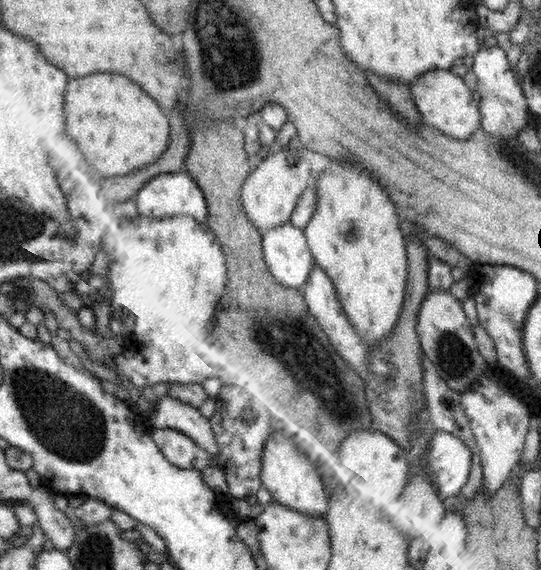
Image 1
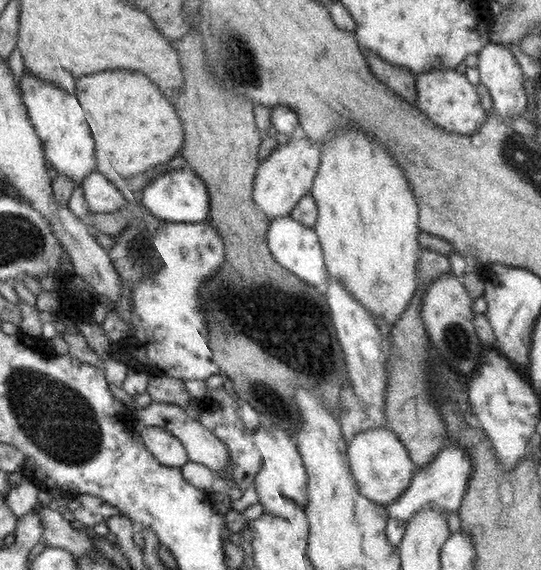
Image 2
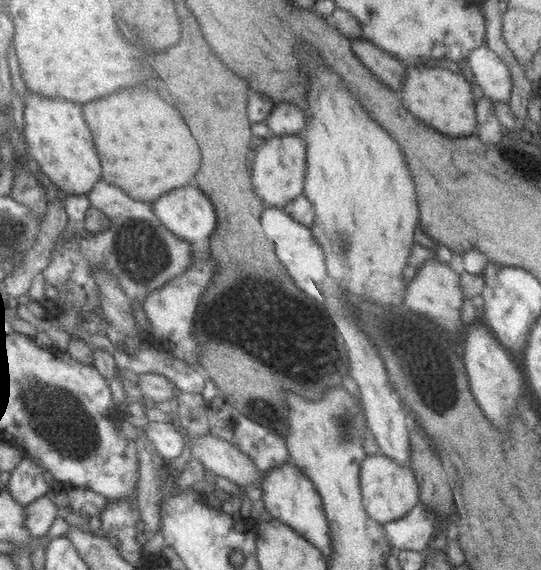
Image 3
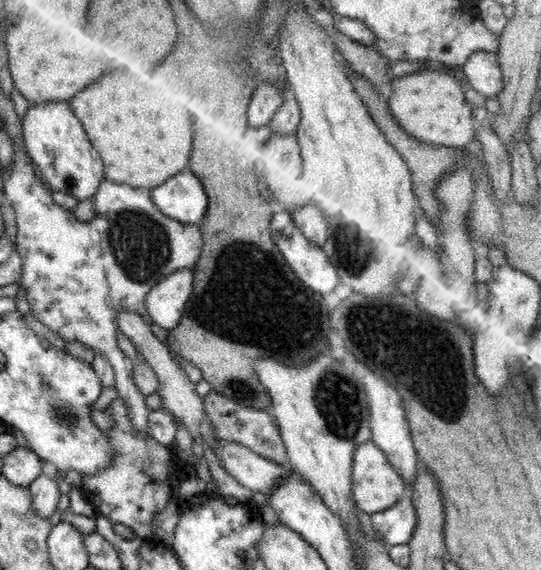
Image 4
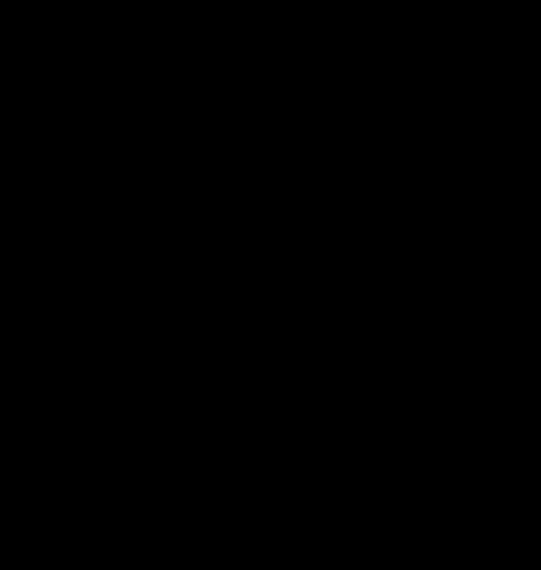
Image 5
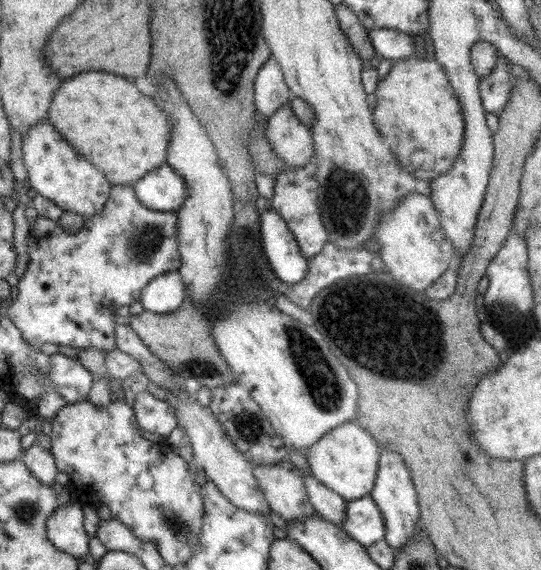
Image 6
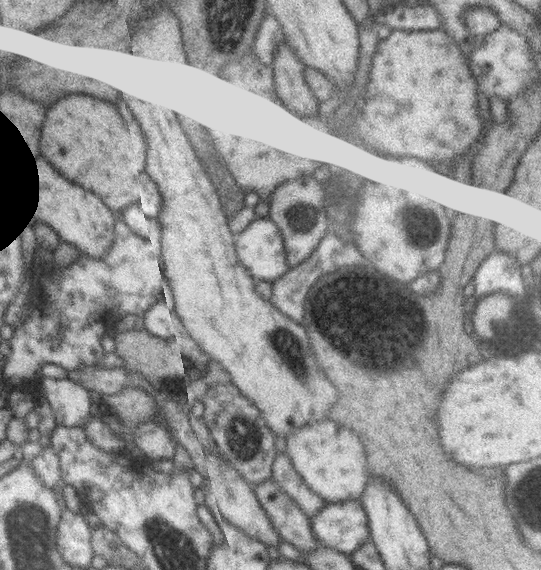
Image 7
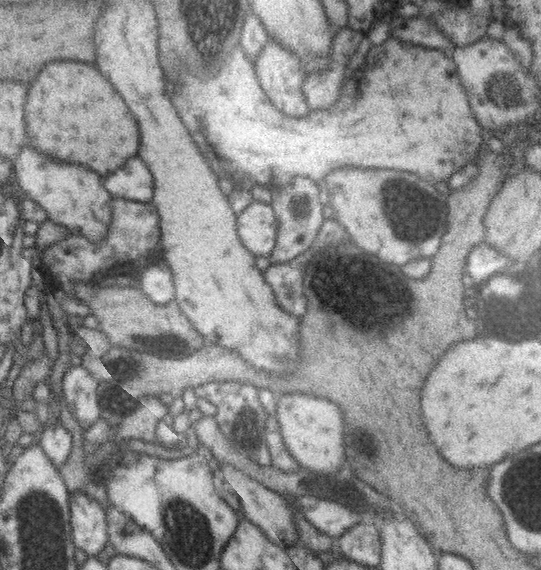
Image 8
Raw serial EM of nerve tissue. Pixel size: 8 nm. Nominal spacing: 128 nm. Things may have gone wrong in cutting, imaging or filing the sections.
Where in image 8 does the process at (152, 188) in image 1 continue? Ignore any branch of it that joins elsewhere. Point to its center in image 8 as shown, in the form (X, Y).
(134, 182)

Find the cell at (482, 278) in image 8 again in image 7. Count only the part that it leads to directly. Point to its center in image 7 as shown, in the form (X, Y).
(498, 273)

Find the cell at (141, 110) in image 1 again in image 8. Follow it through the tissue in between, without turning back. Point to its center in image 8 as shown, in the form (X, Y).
(72, 115)

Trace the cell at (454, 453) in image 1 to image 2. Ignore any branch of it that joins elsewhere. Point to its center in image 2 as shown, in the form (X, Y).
(440, 486)

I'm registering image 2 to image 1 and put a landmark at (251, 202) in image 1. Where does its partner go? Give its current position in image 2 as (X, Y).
(262, 203)

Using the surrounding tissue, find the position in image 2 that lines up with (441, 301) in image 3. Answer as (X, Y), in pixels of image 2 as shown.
(442, 300)

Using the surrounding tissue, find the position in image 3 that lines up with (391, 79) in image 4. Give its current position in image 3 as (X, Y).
(389, 71)

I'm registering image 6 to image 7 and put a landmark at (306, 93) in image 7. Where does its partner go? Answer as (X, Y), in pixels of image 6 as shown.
(304, 120)

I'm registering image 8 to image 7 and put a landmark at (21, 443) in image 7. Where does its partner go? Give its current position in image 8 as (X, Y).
(30, 435)

